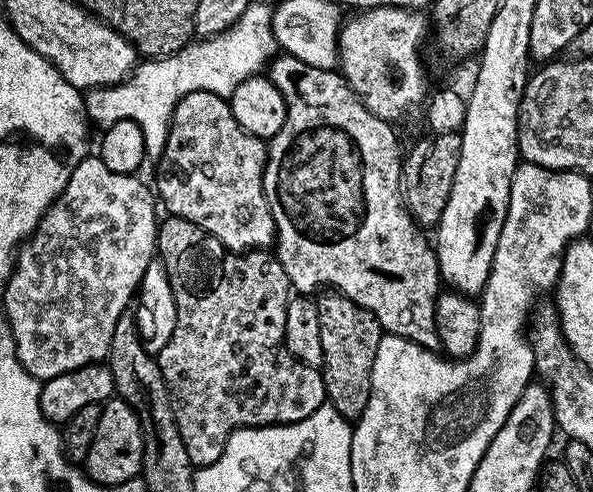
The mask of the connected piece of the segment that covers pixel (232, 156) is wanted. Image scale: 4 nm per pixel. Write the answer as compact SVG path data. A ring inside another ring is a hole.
M194 92L193 94L185 94L185 98L181 98L181 102L177 102L177 106L173 110L171 124L167 127L167 141L163 147L163 155L157 161L159 173L155 176L153 188L157 193L158 199L161 201L162 207L164 204L168 208L166 211L170 215L180 216L197 226L201 226L201 230L205 230L211 236L215 236L226 246L229 252L267 250L275 244L275 223L273 222L273 214L269 210L267 199L263 193L263 171L266 165L267 144L260 140L259 137L249 134L240 126L237 118L233 118L233 110L231 109L230 103L224 97L213 94L212 92Z

